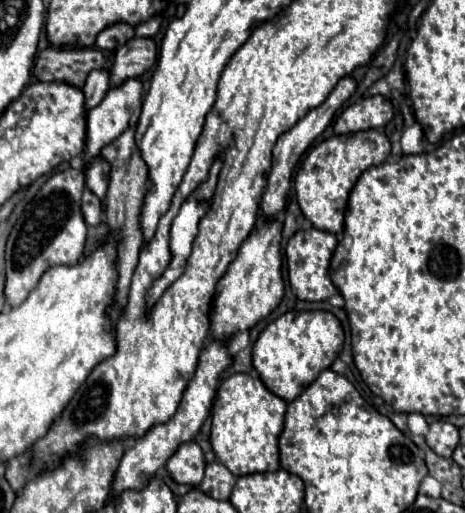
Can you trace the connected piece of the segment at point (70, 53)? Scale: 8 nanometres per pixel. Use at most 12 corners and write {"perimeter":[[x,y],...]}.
{"perimeter":[[55,48],[37,54],[39,82],[83,88],[91,70],[111,60],[99,48]]}

